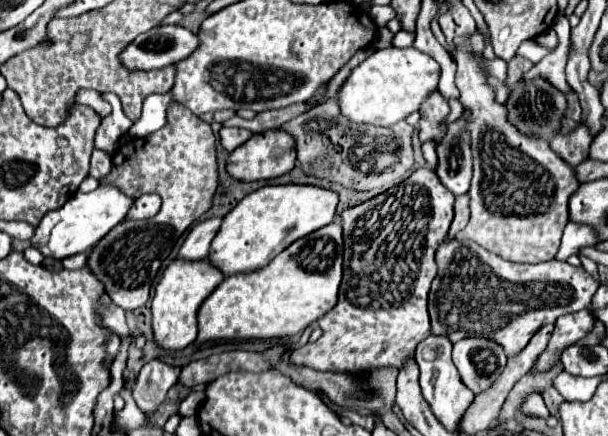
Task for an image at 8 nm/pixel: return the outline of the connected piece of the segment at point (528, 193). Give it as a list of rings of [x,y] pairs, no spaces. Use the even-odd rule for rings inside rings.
[[[478,32],[472,34],[470,44],[458,48],[456,52],[456,86],[460,90],[460,102],[464,108],[470,108],[470,132],[472,132],[472,152],[474,152],[474,176],[468,190],[470,196],[470,222],[468,226],[458,232],[456,240],[472,240],[486,248],[488,252],[494,252],[502,256],[504,260],[512,262],[546,262],[552,260],[558,252],[562,230],[568,222],[568,198],[570,192],[578,188],[578,182],[574,180],[574,168],[568,166],[562,158],[558,158],[550,146],[548,140],[530,140],[530,136],[522,136],[516,128],[510,128],[506,124],[506,110],[494,102],[494,88],[486,86],[484,76],[478,68],[478,62],[470,58],[470,52],[476,52],[482,56],[484,42]]]

